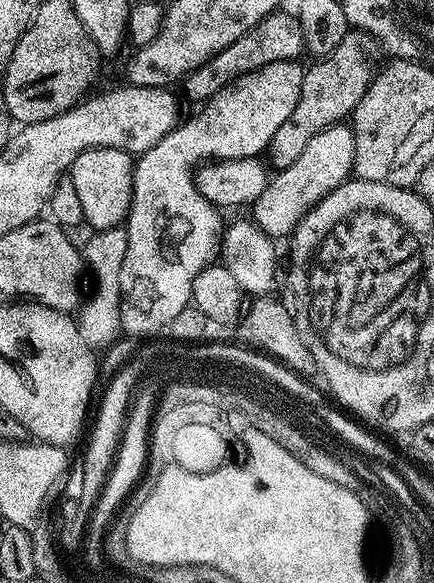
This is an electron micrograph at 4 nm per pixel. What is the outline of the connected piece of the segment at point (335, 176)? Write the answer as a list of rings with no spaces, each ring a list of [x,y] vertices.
[[[336,124],[317,132],[309,144],[293,160],[293,164],[282,167],[279,175],[267,183],[265,192],[253,203],[253,221],[273,240],[286,239],[298,226],[300,219],[329,192],[352,177],[355,169],[355,132],[350,125]]]

